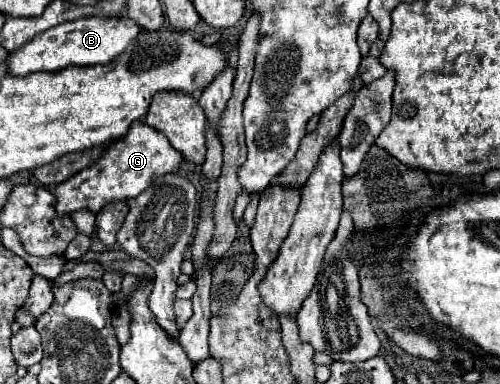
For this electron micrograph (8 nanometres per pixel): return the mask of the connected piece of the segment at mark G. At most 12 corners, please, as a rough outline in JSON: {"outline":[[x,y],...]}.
{"outline":[[136,121],[54,187],[58,217],[134,199],[182,163]]}

